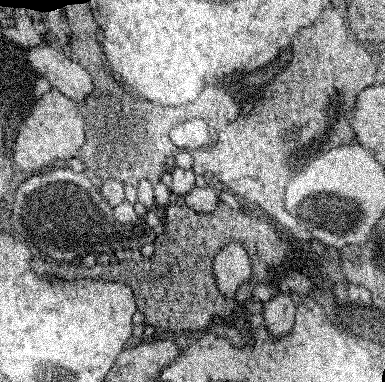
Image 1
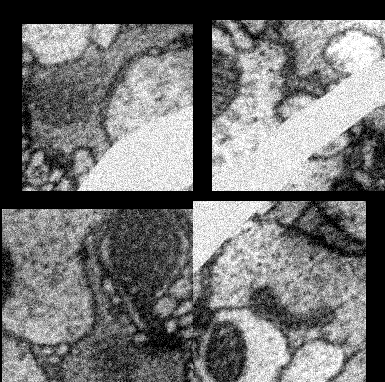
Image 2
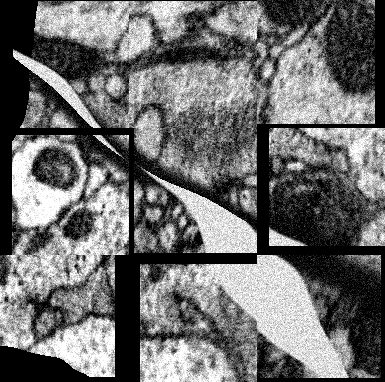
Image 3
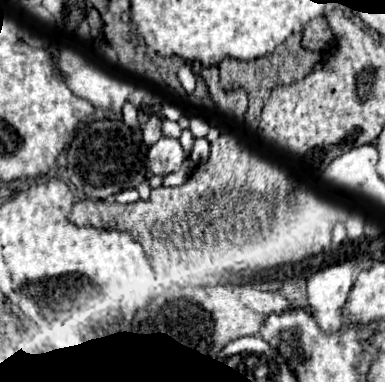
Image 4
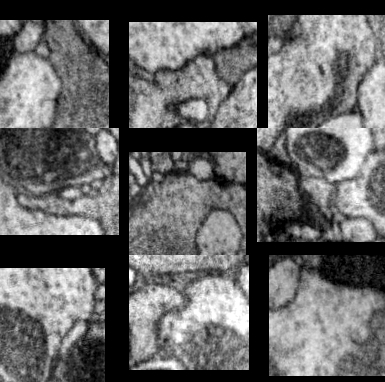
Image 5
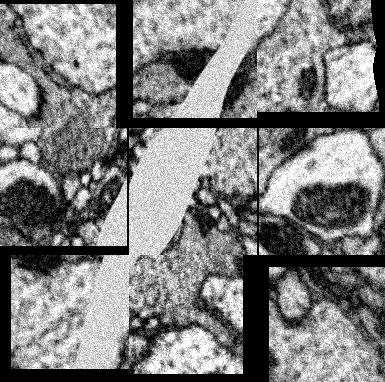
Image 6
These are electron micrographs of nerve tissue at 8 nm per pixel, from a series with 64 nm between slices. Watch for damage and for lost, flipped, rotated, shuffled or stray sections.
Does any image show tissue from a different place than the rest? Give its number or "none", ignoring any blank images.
none

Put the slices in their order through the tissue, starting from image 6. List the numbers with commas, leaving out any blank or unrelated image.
6, 1, 2, 5, 3, 4

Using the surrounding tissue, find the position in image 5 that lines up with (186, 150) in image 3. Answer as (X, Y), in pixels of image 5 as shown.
(181, 232)

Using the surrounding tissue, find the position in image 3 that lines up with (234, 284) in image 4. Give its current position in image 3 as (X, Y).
(238, 37)

